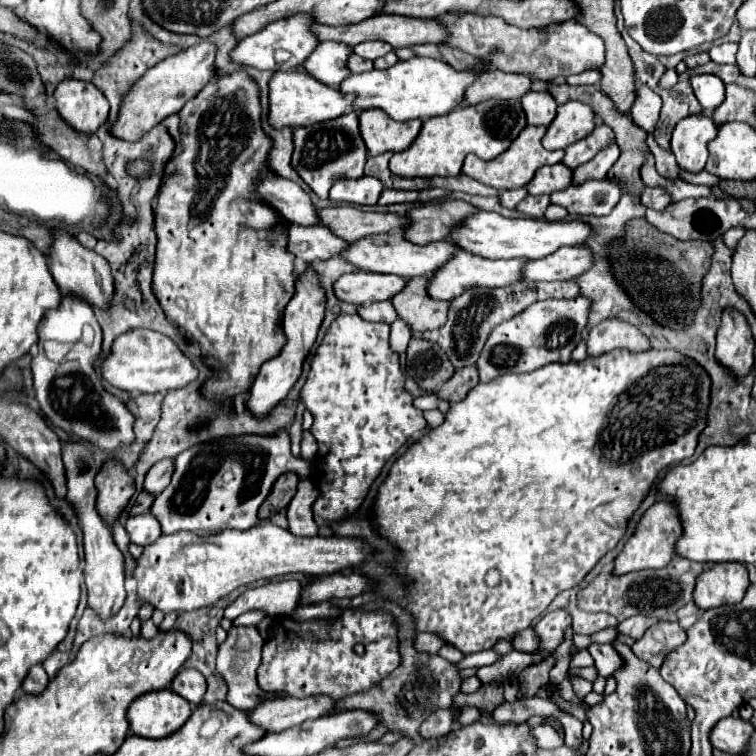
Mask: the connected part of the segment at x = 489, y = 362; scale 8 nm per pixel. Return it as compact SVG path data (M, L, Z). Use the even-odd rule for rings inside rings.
M581 296L573 300L549 298L531 304L521 314L493 328L477 360L479 380L491 382L501 374L523 374L533 372L551 362L569 362L571 352L583 340L581 332L587 324L587 316L589 316L589 300Z

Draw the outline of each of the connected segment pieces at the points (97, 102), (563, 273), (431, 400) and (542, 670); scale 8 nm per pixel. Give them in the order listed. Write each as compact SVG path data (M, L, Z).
M63 80L53 96L57 112L75 130L95 132L107 122L109 102L91 82Z
M583 246L555 250L553 254L525 262L521 276L531 282L539 280L571 280L577 274L583 274L591 264L591 252Z
M423 394L423 396L413 400L415 408L419 408L419 410L433 410L433 408L437 408L437 402L439 400L437 400L435 394Z
M550 654L540 663L524 669L518 676L520 696L534 697L537 691L549 683L549 671L554 666L556 658Z

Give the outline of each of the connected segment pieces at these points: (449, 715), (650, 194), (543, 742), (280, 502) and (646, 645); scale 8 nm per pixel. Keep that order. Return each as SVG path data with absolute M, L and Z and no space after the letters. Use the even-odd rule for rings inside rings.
M453 708L435 710L435 712L419 726L421 738L425 738L425 740L427 740L427 738L441 738L441 736L449 734L455 716L459 716L459 712L453 710Z
M645 188L643 194L641 194L641 202L647 206L647 208L653 208L653 210L665 210L673 204L671 200L671 194L663 188Z
M535 726L535 728L531 728L531 736L535 738L535 744L539 748L558 748L564 745L563 736L551 728Z
M295 472L283 474L283 476L275 482L275 486L273 486L273 490L271 490L271 496L261 504L259 518L261 518L261 520L267 520L271 514L277 514L279 510L283 510L283 508L291 502L291 498L295 496L297 484L299 484L299 476L297 476Z
M657 622L655 626L651 626L643 638L639 638L633 644L633 652L649 662L651 666L659 668L665 660L665 656L675 650L677 646L681 646L685 642L687 634L673 622Z

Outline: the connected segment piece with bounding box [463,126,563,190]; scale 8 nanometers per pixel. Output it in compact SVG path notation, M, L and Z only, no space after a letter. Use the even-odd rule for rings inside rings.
M525 126L521 130L521 134L511 142L511 146L499 154L493 160L481 160L479 156L467 156L463 162L463 172L471 178L475 178L477 182L485 184L485 186L493 186L497 190L509 190L509 188L521 188L525 186L537 172L537 168L547 166L547 164L557 164L563 160L563 150L545 150L541 146L541 138L545 134L545 126ZM517 184L517 186L513 186Z

